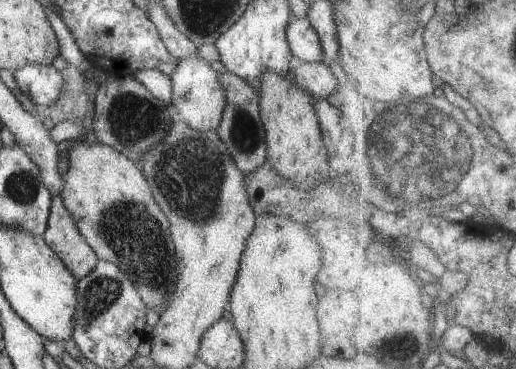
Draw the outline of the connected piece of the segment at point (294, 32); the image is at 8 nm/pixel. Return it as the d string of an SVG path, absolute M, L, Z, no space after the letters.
M306 17L290 18L290 24L286 28L286 41L296 61L324 63L324 50L320 38Z

